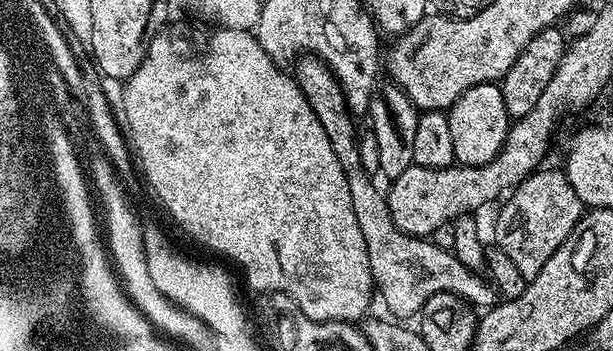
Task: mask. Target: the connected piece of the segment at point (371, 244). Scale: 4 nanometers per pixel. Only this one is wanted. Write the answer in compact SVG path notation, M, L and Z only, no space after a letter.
M305 55L294 67L293 78L309 101L310 108L320 121L325 135L329 137L337 161L345 170L353 213L356 214L357 225L365 239L366 253L369 254L370 273L376 292L378 296L381 295L389 311L387 313L399 321L416 318L423 310L425 301L439 292L453 292L477 309L493 307L498 302L499 294L488 280L483 281L478 272L462 265L453 251L441 249L434 240L405 234L393 221L384 190L373 183L372 174L361 163L354 118L347 109L343 90L327 64L318 56Z

